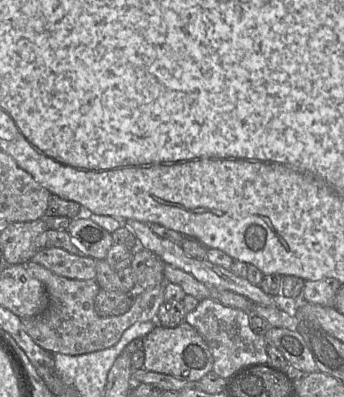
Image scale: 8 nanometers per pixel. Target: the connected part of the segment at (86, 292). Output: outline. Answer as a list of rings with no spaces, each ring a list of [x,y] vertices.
[[[28,261],[26,270],[38,279],[48,295],[48,306],[39,315],[21,319],[25,332],[41,348],[51,354],[82,355],[114,346],[129,327],[139,322],[155,321],[164,300],[164,284],[147,290],[136,290],[130,309],[122,315],[101,317],[95,311],[94,301],[99,292],[95,280],[68,279],[54,274],[45,267]]]

